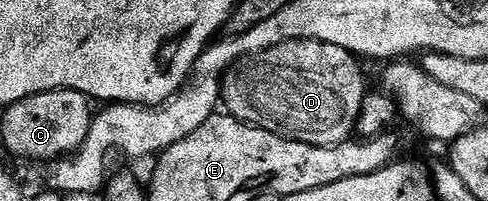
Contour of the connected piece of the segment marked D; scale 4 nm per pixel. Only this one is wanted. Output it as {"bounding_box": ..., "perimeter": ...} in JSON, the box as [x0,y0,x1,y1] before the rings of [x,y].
{"bounding_box":[222,41,368,145],"perimeter":[[[289,41],[283,45],[272,47],[268,51],[257,54],[245,63],[239,64],[237,68],[226,74],[222,78],[222,101],[224,109],[229,116],[234,117],[238,121],[244,121],[248,125],[254,125],[258,129],[267,129],[273,133],[279,133],[282,137],[288,137],[296,141],[303,141],[309,145],[340,145],[344,141],[351,140],[352,134],[355,132],[358,116],[361,114],[361,104],[368,94],[366,81],[362,78],[362,69],[359,58],[350,53],[344,47],[336,47],[332,43],[320,43],[319,41]]]}

